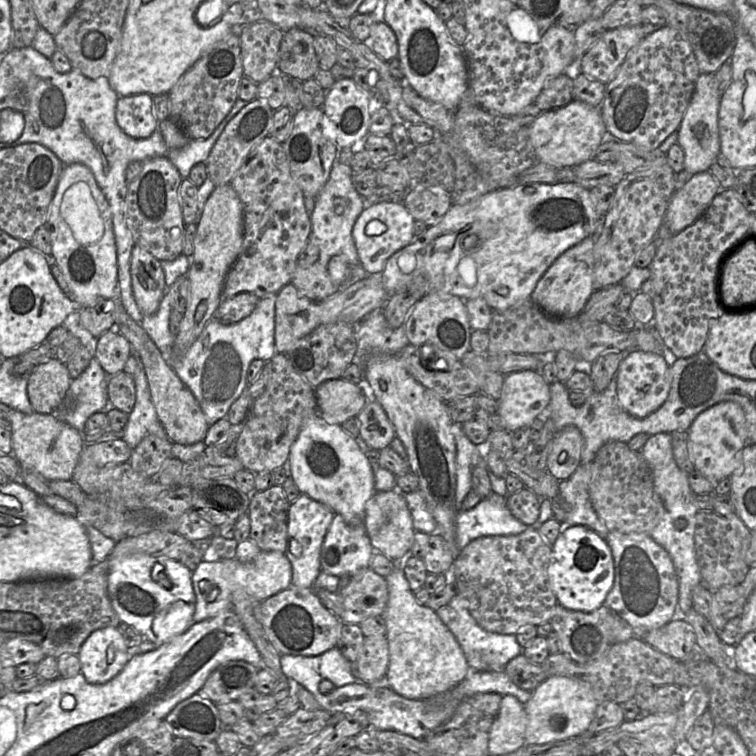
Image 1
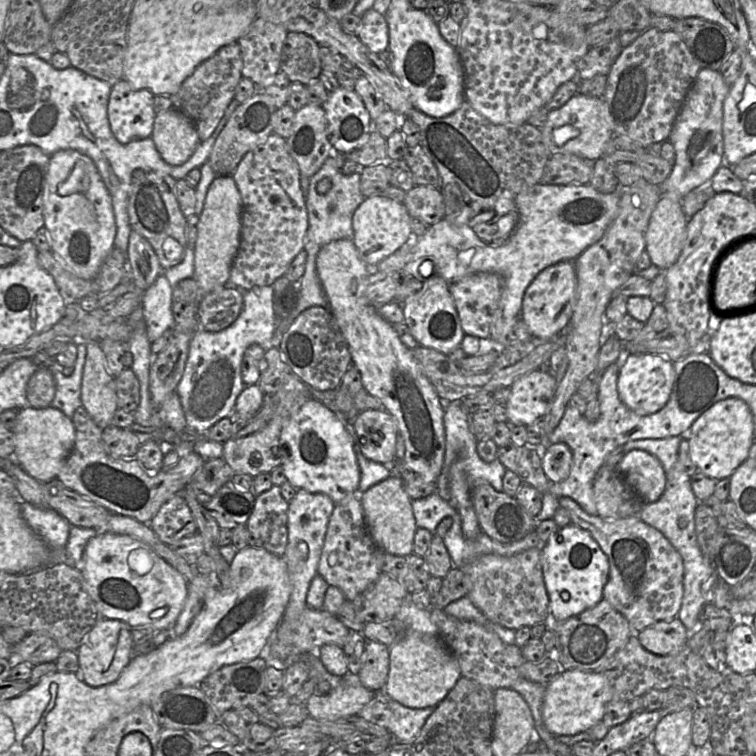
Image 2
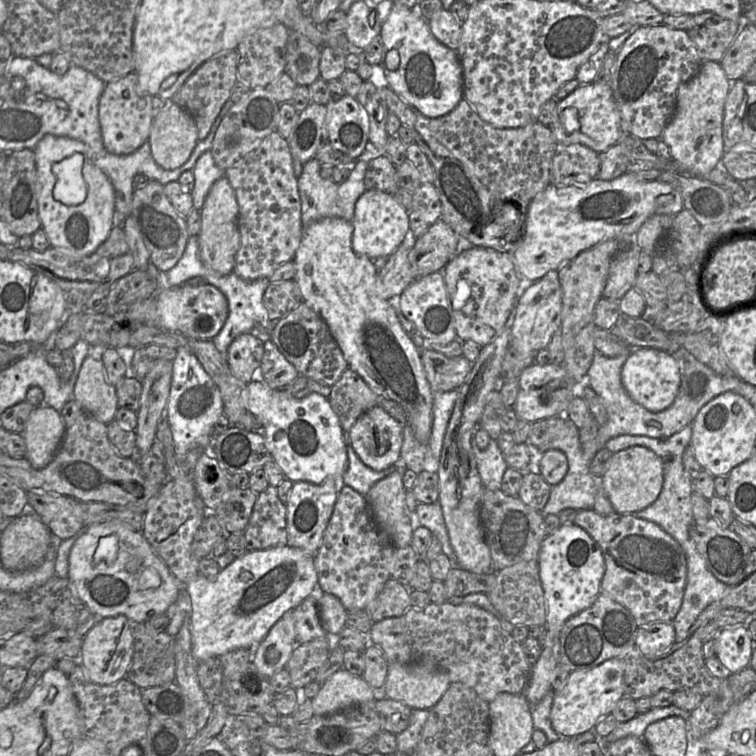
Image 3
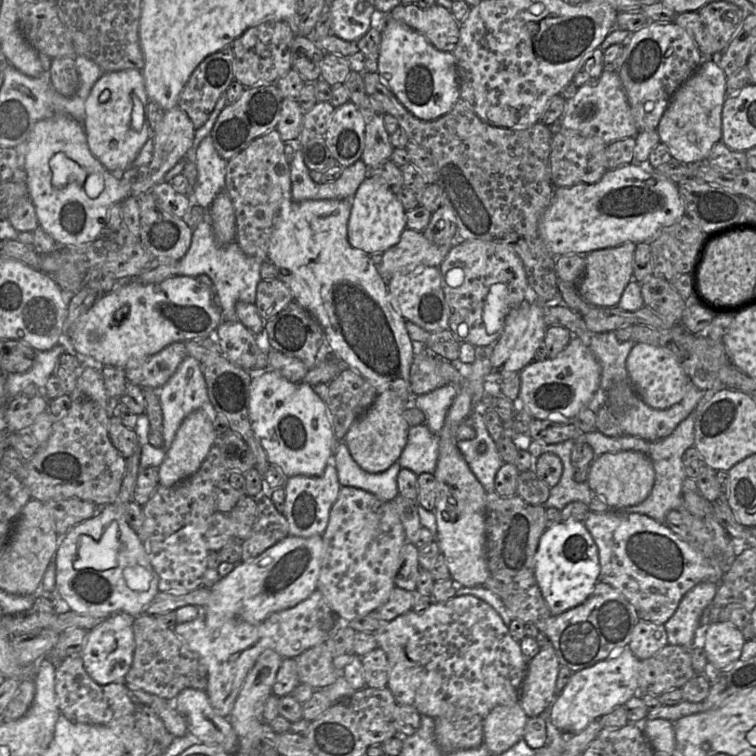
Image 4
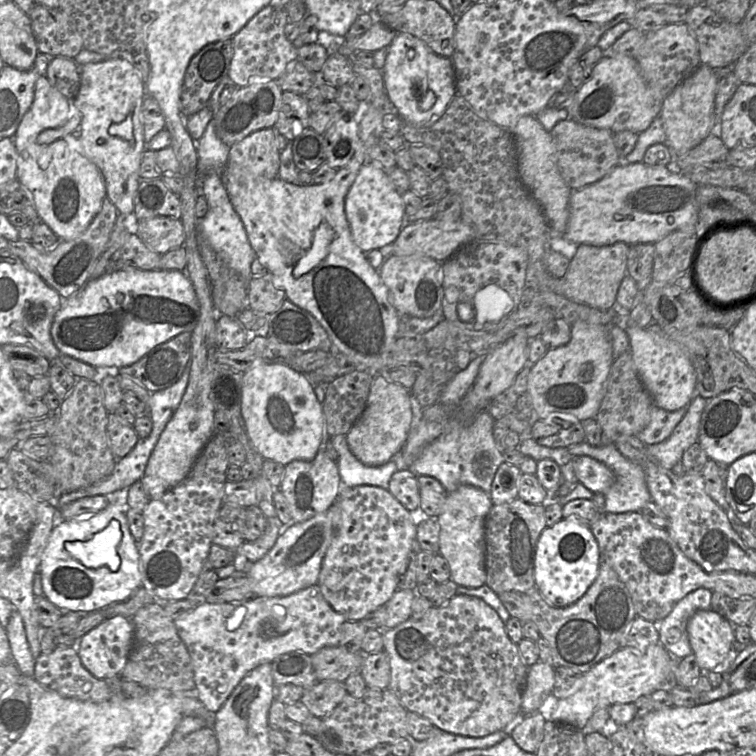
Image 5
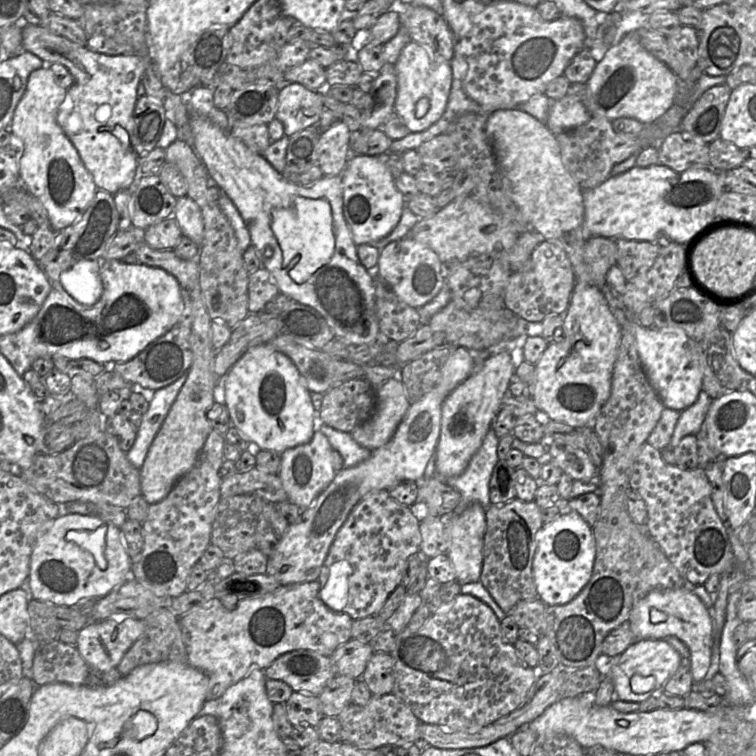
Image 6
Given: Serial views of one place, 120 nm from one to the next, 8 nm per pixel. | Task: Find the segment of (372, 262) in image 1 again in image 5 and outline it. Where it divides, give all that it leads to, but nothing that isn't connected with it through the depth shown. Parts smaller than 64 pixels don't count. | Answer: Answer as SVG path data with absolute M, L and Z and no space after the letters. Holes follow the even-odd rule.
M365 162L345 198L345 213L354 243L368 252L392 244L407 223L402 196L396 191L387 172L377 163Z

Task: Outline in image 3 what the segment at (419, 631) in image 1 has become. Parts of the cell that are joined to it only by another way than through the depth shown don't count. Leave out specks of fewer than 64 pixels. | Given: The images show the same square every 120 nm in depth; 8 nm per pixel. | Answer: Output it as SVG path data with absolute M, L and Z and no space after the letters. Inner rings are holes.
M395 662L389 663L384 693L386 698L400 701L412 709L431 709L450 684L445 670Z

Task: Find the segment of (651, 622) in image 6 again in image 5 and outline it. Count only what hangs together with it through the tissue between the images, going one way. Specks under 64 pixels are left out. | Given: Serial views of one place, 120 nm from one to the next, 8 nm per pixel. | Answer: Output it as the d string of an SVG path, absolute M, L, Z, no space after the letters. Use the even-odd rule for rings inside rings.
M713 610L697 611L688 621L687 633L703 673L719 670L735 646L734 625Z

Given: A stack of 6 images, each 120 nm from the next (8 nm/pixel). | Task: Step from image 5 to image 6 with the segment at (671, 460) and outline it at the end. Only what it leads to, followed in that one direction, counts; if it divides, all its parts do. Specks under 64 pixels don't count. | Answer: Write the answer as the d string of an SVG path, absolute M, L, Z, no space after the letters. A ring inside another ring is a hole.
M702 389L696 402L680 412L667 448L675 448L686 435L696 435L702 428L713 399Z

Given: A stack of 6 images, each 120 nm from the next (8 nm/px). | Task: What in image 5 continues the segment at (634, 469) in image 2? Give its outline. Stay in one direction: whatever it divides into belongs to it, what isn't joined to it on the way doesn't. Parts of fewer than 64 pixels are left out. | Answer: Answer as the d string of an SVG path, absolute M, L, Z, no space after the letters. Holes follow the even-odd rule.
M588 456L573 457L574 472L579 483L594 494L605 494L614 483L612 471Z

